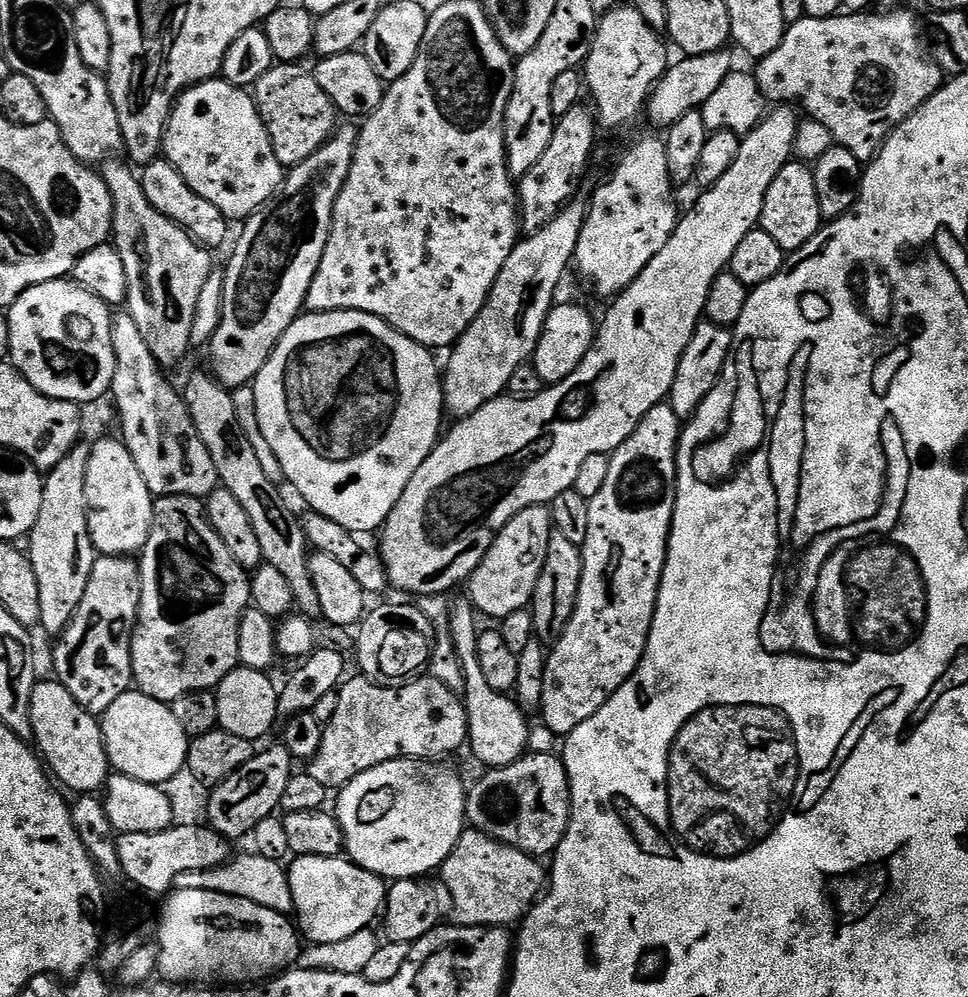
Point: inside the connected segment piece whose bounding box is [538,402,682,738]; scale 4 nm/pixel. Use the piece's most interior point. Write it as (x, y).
(626, 546)

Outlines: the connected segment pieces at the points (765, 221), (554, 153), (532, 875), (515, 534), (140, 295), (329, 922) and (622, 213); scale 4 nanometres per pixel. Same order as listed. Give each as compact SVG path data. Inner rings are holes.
M789 162L785 168L778 170L774 182L770 182L770 190L766 190L764 195L758 226L763 232L770 234L770 238L774 238L774 242L778 242L785 253L798 251L803 244L818 235L822 227L818 190L814 190L812 168L807 163Z
M577 106L566 110L556 121L556 128L550 138L550 146L530 166L526 175L518 180L518 224L525 233L531 234L545 228L560 209L573 203L576 187L588 168L592 156L592 143L596 140L598 121L591 107Z
M466 830L438 869L446 900L452 903L453 925L462 928L509 926L521 919L541 899L546 888L546 868L539 859L475 830Z
M544 506L522 510L506 522L504 529L496 535L496 541L488 547L488 553L466 581L466 589L472 595L471 607L477 613L489 612L493 621L499 622L505 616L531 605L553 530L551 511Z
M120 158L106 160L98 168L99 175L112 196L111 239L114 241L116 253L120 256L120 265L128 287L126 311L134 318L142 338L146 338L146 346L150 346L150 354L156 364L160 366L176 364L187 354L188 344L193 343L192 319L196 313L200 291L209 272L213 271L214 264L208 257L207 247L195 243L183 228L172 223L169 216L163 216L158 210L154 210L154 206L150 206L137 173L134 174L131 170L133 171Z
M343 855L339 856L297 856L287 865L286 871L288 881L290 882L290 894L292 895L292 912L294 913L294 923L298 929L299 935L303 937L309 945L313 944L333 944L334 942L342 942L346 938L350 938L350 934L358 934L363 928L369 927L373 922L372 919L377 919L384 905L384 899L388 896L388 884L381 880L380 877L370 874L365 868L360 868L351 860Z
M658 135L644 136L637 144L632 144L620 156L620 165L612 172L612 177L597 190L592 196L592 201L587 201L586 211L584 213L584 225L578 234L578 244L576 246L576 254L574 257L574 268L577 268L602 295L608 296L607 298L615 297L617 294L624 291L634 282L634 278L638 278L638 274L642 274L642 270L650 262L650 258L654 258L654 254L658 254L658 250L662 250L662 246L666 246L666 242L670 242L670 238L674 234L678 223L678 211L676 212L676 196L672 193L674 189L674 181L668 163L666 162L666 146L663 139Z

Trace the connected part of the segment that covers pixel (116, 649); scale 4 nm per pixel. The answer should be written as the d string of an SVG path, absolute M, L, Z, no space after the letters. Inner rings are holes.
M97 555L90 582L86 582L86 594L82 594L68 625L59 633L60 641L52 652L55 679L70 690L78 706L97 718L114 706L114 698L133 687L132 631L136 629L139 601L137 565L128 558Z

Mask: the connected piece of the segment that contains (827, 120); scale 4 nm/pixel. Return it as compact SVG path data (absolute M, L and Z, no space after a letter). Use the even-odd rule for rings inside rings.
M888 10L883 13L885 16L868 16L872 14L837 14L834 16L827 16L826 18L814 18L813 16L804 16L798 22L794 22L793 24L787 25L787 27L785 27L784 29L784 37L782 38L782 42L778 42L778 46L774 50L770 50L770 54L766 54L765 56L759 57L757 64L760 65L758 65L756 69L754 69L756 84L760 87L760 92L764 95L765 101L771 102L773 105L776 106L784 106L787 105L789 102L796 102L792 100L801 100L801 102L804 103L805 110L808 111L805 113L807 113L807 115L811 117L811 119L817 120L818 122L822 122L822 126L826 126L826 130L830 130L830 134L832 135L833 141L835 141L835 143L839 145L839 147L845 148L846 150L850 150L850 154L854 154L862 162L867 162L871 160L872 157L875 156L877 152L879 152L880 145L883 144L884 139L887 136L889 136L889 134L892 133L892 131L894 131L895 128L897 128L900 125L900 123L903 122L903 120L913 116L915 112L917 112L917 110L920 109L924 105L924 103L926 103L926 101L929 100L931 96L935 94L936 91L938 91L939 88L944 87L946 83L946 73L944 69L941 68L939 64L937 64L935 55L933 55L933 53L930 51L929 45L926 43L925 33L924 36L922 33L920 33L920 24L918 21L916 21L915 14L912 12L904 11L905 10Z

